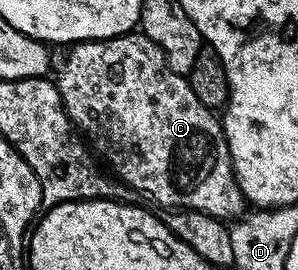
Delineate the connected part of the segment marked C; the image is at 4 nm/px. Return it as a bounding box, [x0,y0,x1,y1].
[54,33,246,221]

